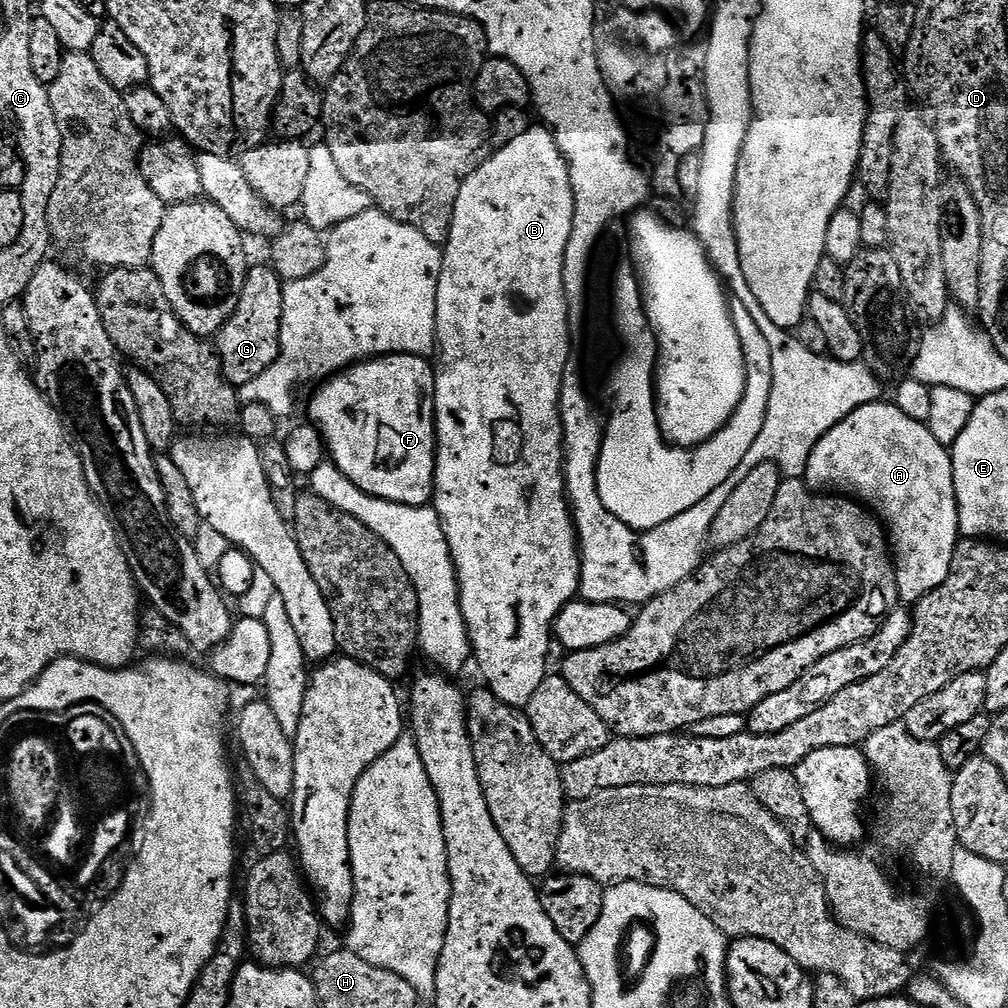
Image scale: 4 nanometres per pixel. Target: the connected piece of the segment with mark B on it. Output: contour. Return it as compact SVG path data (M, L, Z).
M530 126L526 130L526 134L521 134L519 138L514 138L514 142L510 142L501 148L496 148L492 155L488 157L486 163L478 166L478 170L474 170L474 174L470 174L470 178L466 178L466 182L458 194L458 202L454 206L454 218L450 226L448 243L443 245L442 248L444 265L438 278L438 298L436 299L436 346L440 361L435 361L434 364L436 370L436 477L434 478L434 486L432 487L432 499L436 513L440 515L440 525L446 534L448 549L456 567L456 579L460 582L460 609L468 627L468 637L472 643L474 664L480 667L480 672L484 675L483 683L499 700L506 702L511 708L519 708L521 710L527 709L530 698L534 698L534 690L538 690L538 686L543 682L546 673L549 671L548 651L554 648L554 625L558 614L566 605L577 599L580 590L580 541L576 538L576 523L572 520L572 509L568 506L568 493L564 490L564 431L561 428L560 422L560 391L566 382L565 368L567 366L568 356L572 350L572 320L568 311L568 295L566 294L564 279L562 278L562 270L564 269L564 259L566 258L566 242L570 242L570 230L574 222L574 190L570 182L568 163L560 153L558 142L553 138L547 127L539 127Z

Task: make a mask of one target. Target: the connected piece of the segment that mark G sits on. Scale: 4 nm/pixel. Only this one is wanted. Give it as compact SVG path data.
M267 263L249 267L242 286L242 298L234 314L214 337L214 347L220 357L224 379L233 386L254 382L271 366L280 353L280 323L282 322L282 294L285 281Z

